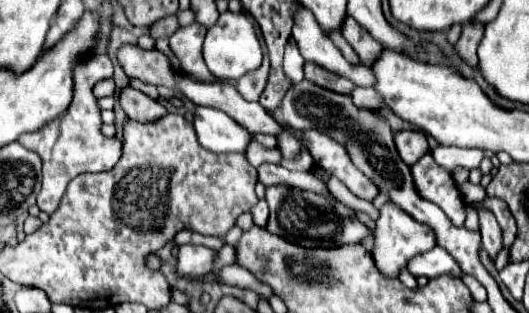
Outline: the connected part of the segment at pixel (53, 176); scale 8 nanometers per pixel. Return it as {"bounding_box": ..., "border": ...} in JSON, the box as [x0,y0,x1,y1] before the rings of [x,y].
{"bounding_box":[18,54,120,214],"border":[[[82,54],[82,58],[74,64],[74,100],[72,104],[50,124],[36,132],[22,134],[18,142],[28,150],[34,150],[42,158],[42,190],[38,194],[38,208],[54,214],[58,210],[60,200],[66,192],[66,186],[72,178],[82,172],[104,172],[110,170],[120,158],[120,140],[106,138],[100,132],[100,108],[96,106],[96,98],[92,94],[92,86],[98,80],[112,76],[112,60],[108,56]]]}

